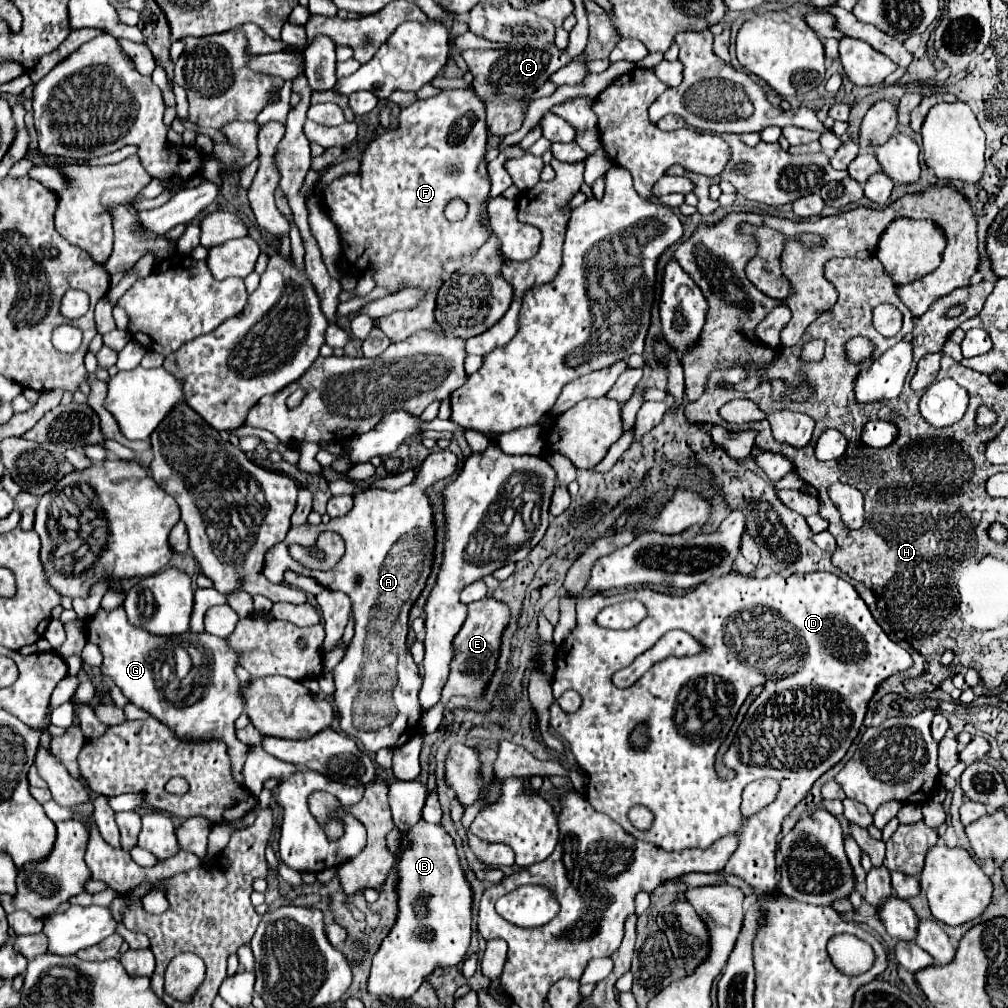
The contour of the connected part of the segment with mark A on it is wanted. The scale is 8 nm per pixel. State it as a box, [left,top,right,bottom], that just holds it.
[263,449,457,753]

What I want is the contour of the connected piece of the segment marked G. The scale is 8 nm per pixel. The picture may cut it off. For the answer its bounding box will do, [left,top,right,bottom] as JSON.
[85,605,247,785]

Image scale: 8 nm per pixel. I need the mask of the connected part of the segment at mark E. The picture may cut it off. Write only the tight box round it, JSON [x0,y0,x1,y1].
[443,597,509,701]

